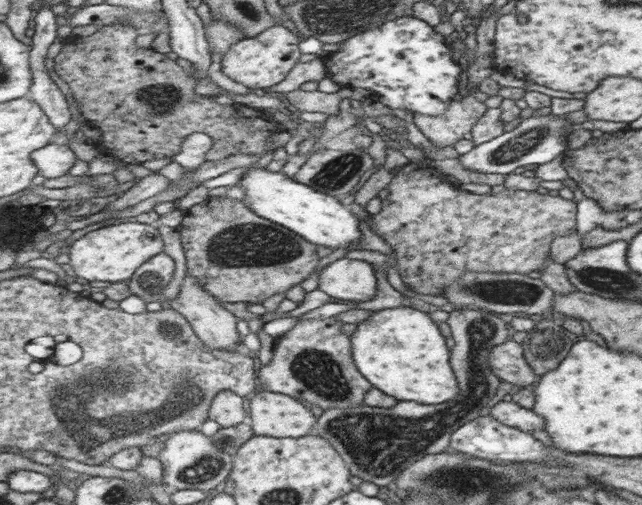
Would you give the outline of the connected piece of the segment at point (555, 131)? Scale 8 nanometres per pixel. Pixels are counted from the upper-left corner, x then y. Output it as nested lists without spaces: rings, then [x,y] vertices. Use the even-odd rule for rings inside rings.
[[[551,113],[542,116],[531,115],[512,130],[475,145],[469,152],[459,155],[457,159],[467,171],[497,173],[505,176],[519,166],[546,163],[553,160],[557,154],[561,154],[567,149],[567,136],[572,131],[572,125],[571,121],[565,121],[561,116],[557,117]]]

